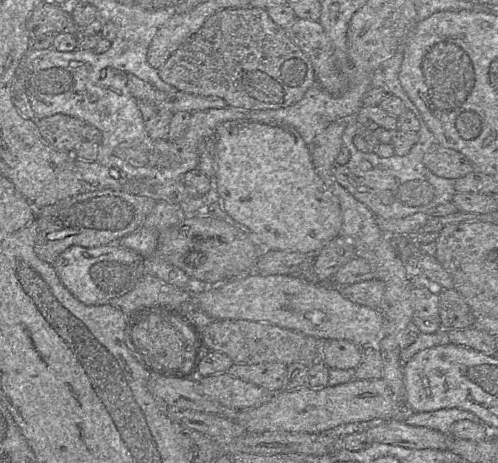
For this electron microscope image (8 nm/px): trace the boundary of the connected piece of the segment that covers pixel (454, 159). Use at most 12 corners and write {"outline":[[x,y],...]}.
{"outline":[[437,142],[423,163],[434,175],[457,180],[474,171],[463,154]]}

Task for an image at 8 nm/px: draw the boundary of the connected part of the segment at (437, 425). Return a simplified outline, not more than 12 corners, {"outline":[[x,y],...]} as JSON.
{"outline":[[459,408],[407,412],[401,420],[449,434],[454,423],[479,421]]}

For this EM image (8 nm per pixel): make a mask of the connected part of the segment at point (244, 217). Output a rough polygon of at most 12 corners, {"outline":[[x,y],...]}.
{"outline":[[282,121],[215,131],[214,190],[262,250],[316,254],[338,199]]}

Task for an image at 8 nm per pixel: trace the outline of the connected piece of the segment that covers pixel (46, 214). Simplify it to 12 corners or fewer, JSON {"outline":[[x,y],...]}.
{"outline":[[92,187],[36,209],[35,253],[118,243],[148,195]]}

